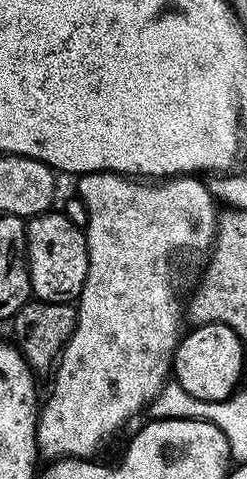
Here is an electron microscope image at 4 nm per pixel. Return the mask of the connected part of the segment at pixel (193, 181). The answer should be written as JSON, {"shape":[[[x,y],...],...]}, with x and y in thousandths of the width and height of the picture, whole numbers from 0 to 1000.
{"shape":[[[344,359],[320,370],[308,384],[304,407],[344,426],[356,468],[348,491],[356,495],[356,570],[340,599],[316,612],[316,641],[308,643],[308,685],[291,701],[259,720],[259,733],[243,737],[235,758],[206,779],[211,812],[194,818],[194,837],[166,841],[154,852],[146,881],[146,931],[166,954],[194,952],[198,962],[271,960],[279,956],[372,956],[389,942],[514,881],[530,868],[579,862],[656,814],[656,806],[684,800],[688,779],[704,768],[713,720],[737,708],[729,674],[749,674],[753,643],[713,620],[713,559],[696,553],[696,541],[725,526],[826,526],[854,520],[874,497],[874,472],[883,466],[883,418],[858,401],[822,384],[814,370],[794,363],[753,367],[688,367],[636,374],[628,380],[571,380],[563,374],[494,367],[478,359]]]}

